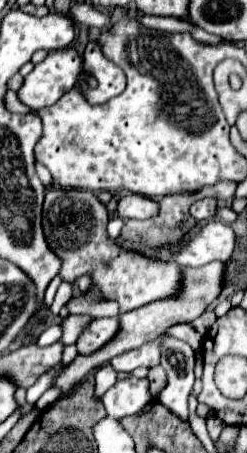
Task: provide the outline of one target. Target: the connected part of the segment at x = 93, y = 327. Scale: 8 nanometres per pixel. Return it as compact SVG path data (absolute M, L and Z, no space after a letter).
M95 318L95 320L91 320L77 340L79 354L91 354L91 352L99 350L105 342L109 342L115 336L117 330L119 330L117 318Z

